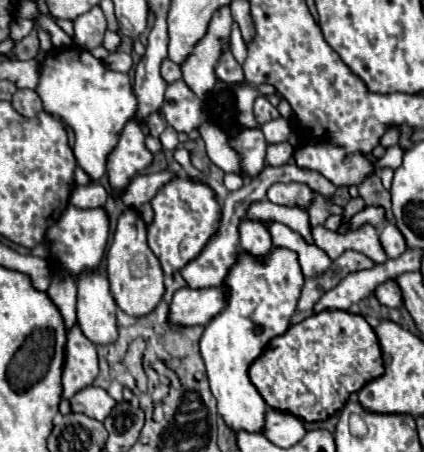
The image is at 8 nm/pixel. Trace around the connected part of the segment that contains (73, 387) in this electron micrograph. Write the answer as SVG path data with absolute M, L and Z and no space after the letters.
M75 326L69 336L67 336L67 346L65 346L65 364L63 364L63 394L61 394L61 404L59 412L69 414L69 400L81 390L93 384L93 380L99 374L97 366L97 350L91 340L83 336L79 326Z

